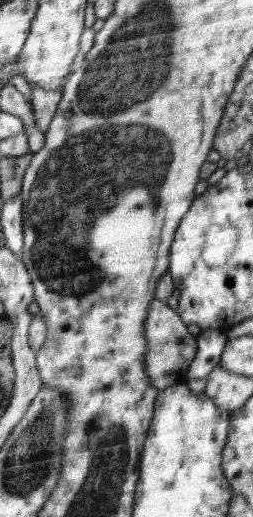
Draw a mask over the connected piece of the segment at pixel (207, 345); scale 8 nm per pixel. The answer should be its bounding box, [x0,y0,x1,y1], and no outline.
[186,328,228,383]

